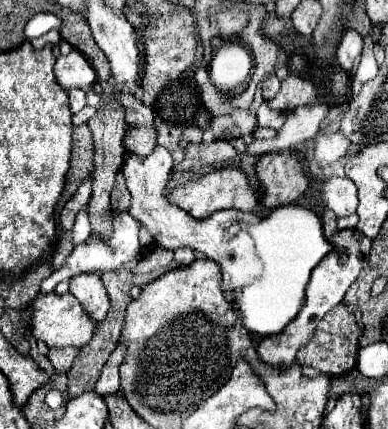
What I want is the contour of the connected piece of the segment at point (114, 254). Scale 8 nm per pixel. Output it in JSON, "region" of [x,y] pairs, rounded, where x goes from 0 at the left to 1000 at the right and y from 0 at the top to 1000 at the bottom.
{"region":[[[286,497],[291,501],[291,548],[286,548],[286,566],[245,566],[245,548],[235,548],[219,566],[198,571],[183,594],[168,604],[168,613],[137,632],[111,660],[106,660],[106,683],[137,683],[137,674],[147,669],[147,660],[183,650],[198,636],[255,636],[255,632],[281,632],[281,627],[307,627],[312,618],[322,618],[327,608],[343,608],[358,599],[363,585],[363,566],[353,557],[358,543],[358,515],[343,510],[332,497]]]}

